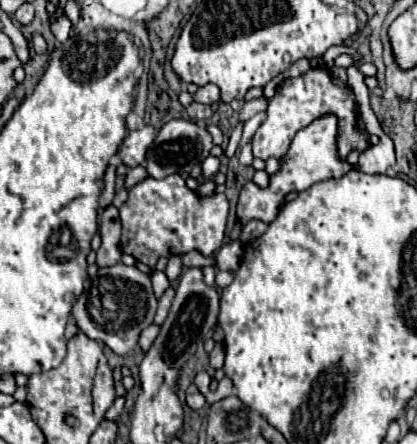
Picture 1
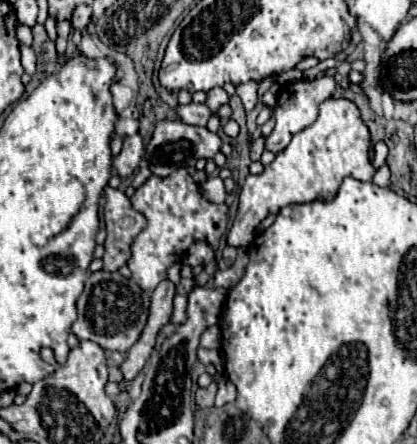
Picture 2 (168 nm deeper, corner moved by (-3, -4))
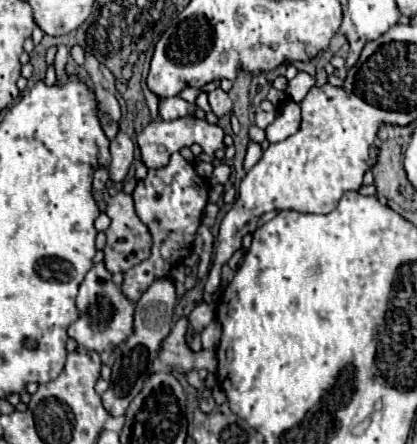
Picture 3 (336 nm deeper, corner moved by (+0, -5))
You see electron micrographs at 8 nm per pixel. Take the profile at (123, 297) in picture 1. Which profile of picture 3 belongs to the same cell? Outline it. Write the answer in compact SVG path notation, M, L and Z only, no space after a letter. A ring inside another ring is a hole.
M96 263L80 283L80 293L76 297L76 305L80 309L80 319L74 321L68 329L68 335L76 339L82 347L92 349L96 353L110 351L122 341L126 341L132 335L132 317L134 317L134 305L124 297L118 285L112 283L112 273L104 269L104 263Z

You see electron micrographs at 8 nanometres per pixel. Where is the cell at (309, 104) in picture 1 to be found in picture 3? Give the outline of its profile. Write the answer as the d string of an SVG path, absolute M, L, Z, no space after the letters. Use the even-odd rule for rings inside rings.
M292 99L284 101L280 107L278 117L274 119L274 123L270 123L266 127L266 139L270 143L278 143L284 141L286 137L294 135L300 127L300 105L294 103Z

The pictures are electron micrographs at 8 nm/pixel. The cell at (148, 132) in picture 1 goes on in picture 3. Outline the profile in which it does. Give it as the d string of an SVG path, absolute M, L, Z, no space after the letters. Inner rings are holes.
M118 133L112 141L110 141L110 153L112 153L112 159L110 159L110 167L108 167L108 173L110 173L110 179L114 183L122 181L132 165L132 159L134 159L134 143L132 139L126 135L126 133Z

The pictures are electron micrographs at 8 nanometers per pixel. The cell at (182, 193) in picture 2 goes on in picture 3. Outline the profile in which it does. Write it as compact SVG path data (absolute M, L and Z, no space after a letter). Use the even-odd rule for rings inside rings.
M174 153L166 167L148 169L146 179L138 181L132 197L136 203L138 217L150 229L154 239L150 257L134 265L132 269L124 271L124 281L120 289L132 303L136 303L142 297L142 293L148 289L148 285L152 285L156 279L168 277L170 269L178 261L182 261L186 253L190 253L194 235L202 221L204 207L208 203L208 185L194 171L194 165L190 161L186 161L180 153Z

